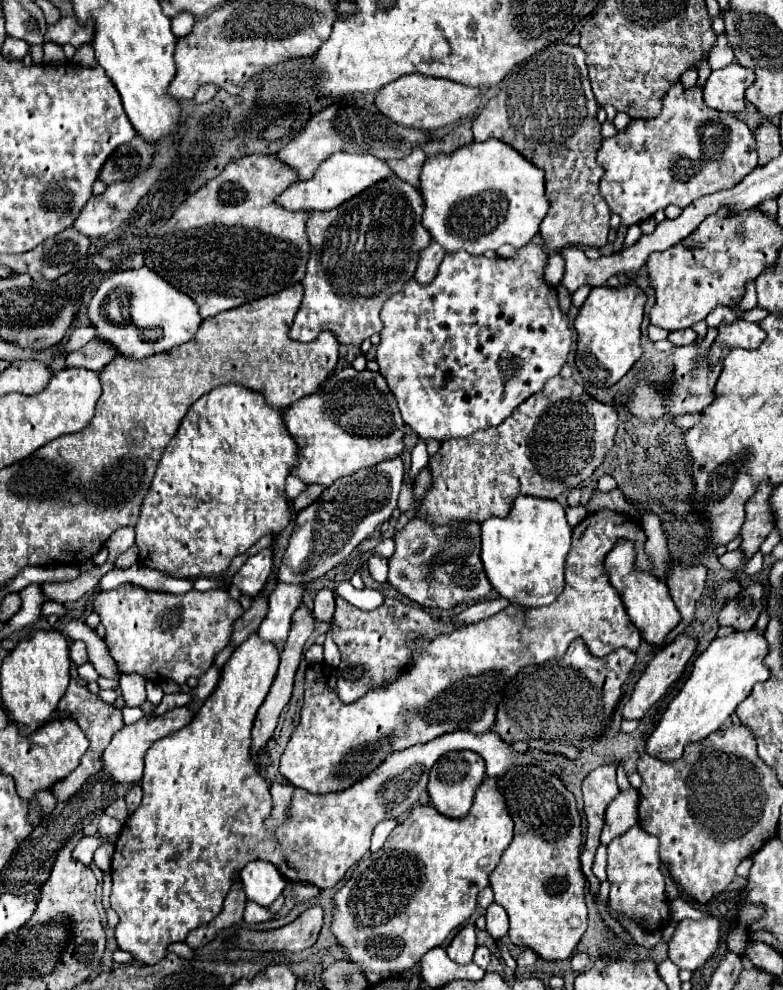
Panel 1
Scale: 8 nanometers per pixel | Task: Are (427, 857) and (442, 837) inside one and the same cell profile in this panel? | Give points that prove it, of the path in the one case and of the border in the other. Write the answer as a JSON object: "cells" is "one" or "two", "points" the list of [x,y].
{"cells":"one","points":[[426,856]]}

